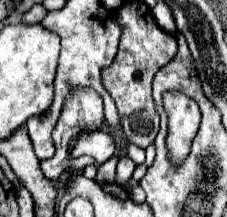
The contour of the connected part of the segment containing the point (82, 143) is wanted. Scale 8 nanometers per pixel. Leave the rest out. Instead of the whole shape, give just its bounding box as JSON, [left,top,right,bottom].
[71,130,115,162]

